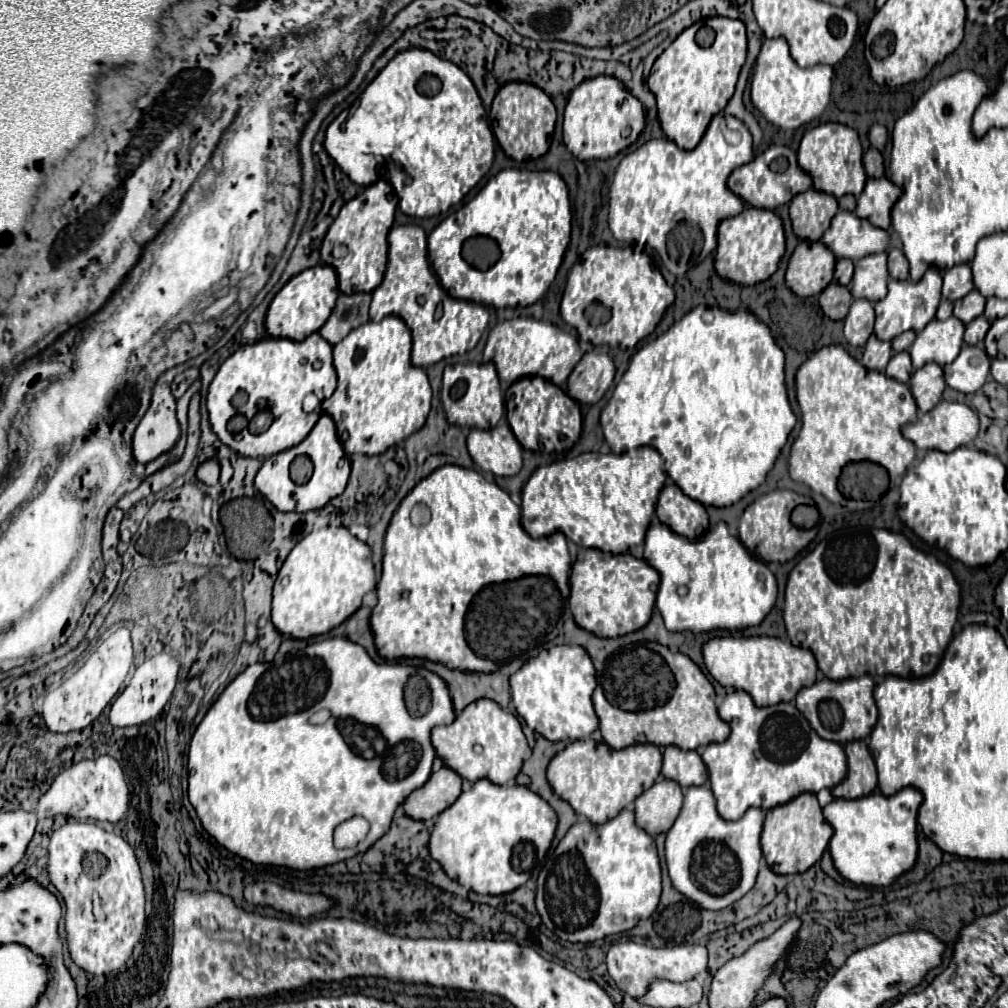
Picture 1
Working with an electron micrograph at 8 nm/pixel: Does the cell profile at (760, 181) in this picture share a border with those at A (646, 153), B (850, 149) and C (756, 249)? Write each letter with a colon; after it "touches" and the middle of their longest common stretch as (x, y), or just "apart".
A: touches (728, 177)
B: touches (803, 170)
C: touches (759, 208)

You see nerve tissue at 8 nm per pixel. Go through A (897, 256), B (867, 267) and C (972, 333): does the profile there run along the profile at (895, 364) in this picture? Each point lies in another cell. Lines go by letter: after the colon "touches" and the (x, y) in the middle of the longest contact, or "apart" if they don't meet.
A: apart
B: apart
C: apart

